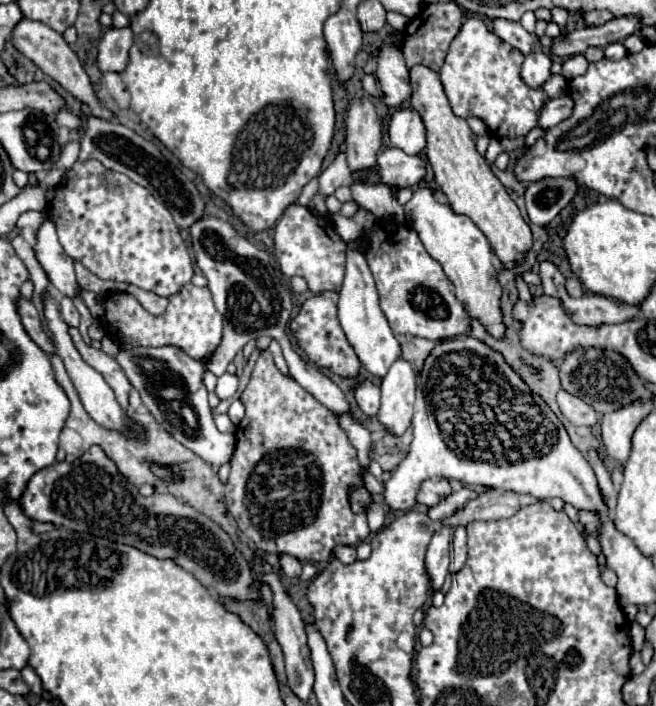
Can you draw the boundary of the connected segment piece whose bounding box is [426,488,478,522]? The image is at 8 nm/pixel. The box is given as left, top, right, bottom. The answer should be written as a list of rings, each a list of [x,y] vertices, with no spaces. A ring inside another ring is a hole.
[[[460,488],[460,490],[452,492],[450,496],[442,498],[436,506],[428,508],[428,510],[426,510],[426,514],[428,514],[428,518],[430,518],[430,520],[440,522],[440,520],[444,520],[444,518],[450,518],[454,512],[462,510],[462,508],[464,508],[472,498],[476,498],[476,496],[478,496],[478,494],[476,494],[474,490]]]

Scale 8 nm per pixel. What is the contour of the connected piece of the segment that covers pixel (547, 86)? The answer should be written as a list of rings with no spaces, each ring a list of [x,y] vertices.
[[[552,74],[552,76],[544,82],[544,86],[542,86],[542,90],[546,92],[548,98],[558,98],[558,96],[562,96],[562,94],[566,92],[566,88],[568,88],[568,82],[566,82],[566,78],[560,76],[560,74]]]

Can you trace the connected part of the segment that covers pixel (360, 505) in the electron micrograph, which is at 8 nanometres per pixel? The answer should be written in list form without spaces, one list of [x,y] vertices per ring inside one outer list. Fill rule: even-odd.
[[[354,488],[350,500],[352,500],[352,510],[362,512],[366,510],[366,504],[370,504],[370,494],[366,492],[366,488]]]

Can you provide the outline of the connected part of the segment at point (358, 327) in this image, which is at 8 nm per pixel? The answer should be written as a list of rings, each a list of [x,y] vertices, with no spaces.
[[[348,242],[348,250],[346,250],[346,278],[344,278],[340,300],[338,300],[338,320],[342,324],[342,330],[350,346],[356,350],[366,370],[382,378],[388,372],[388,366],[392,366],[392,362],[400,358],[400,344],[378,306],[378,292],[376,292],[372,272],[364,260],[362,250],[356,246],[356,242]]]

